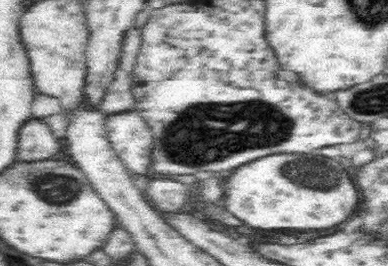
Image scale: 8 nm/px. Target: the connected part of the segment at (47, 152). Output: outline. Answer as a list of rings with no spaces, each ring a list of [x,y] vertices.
[[[31,119],[23,125],[18,135],[17,161],[40,163],[53,160],[61,151],[59,139],[41,119]]]

